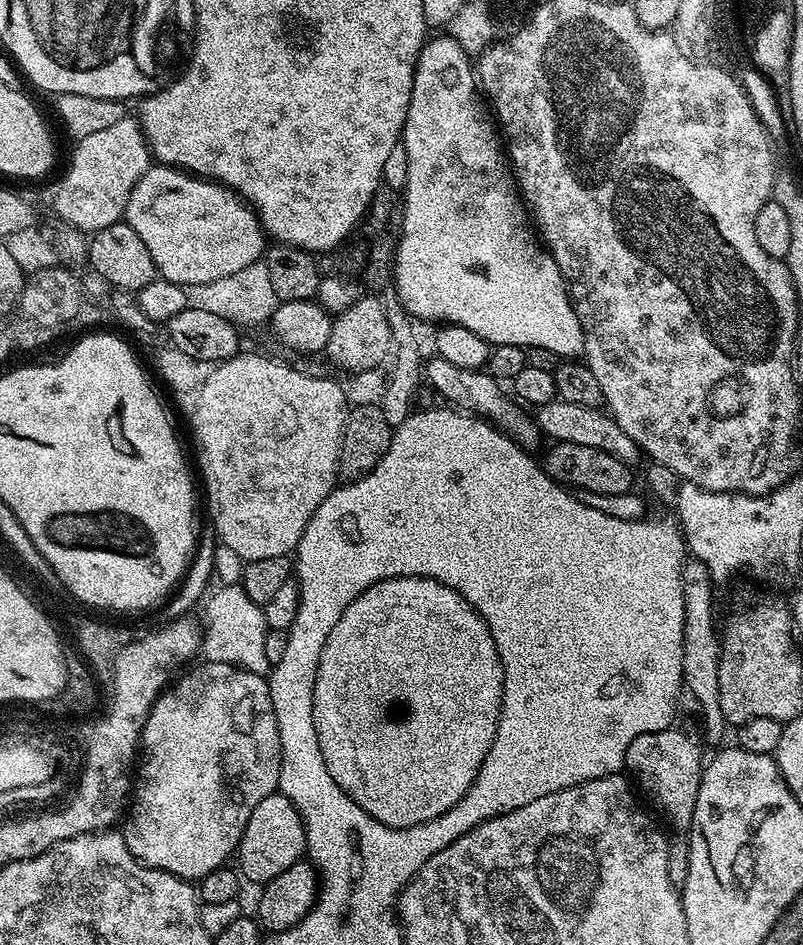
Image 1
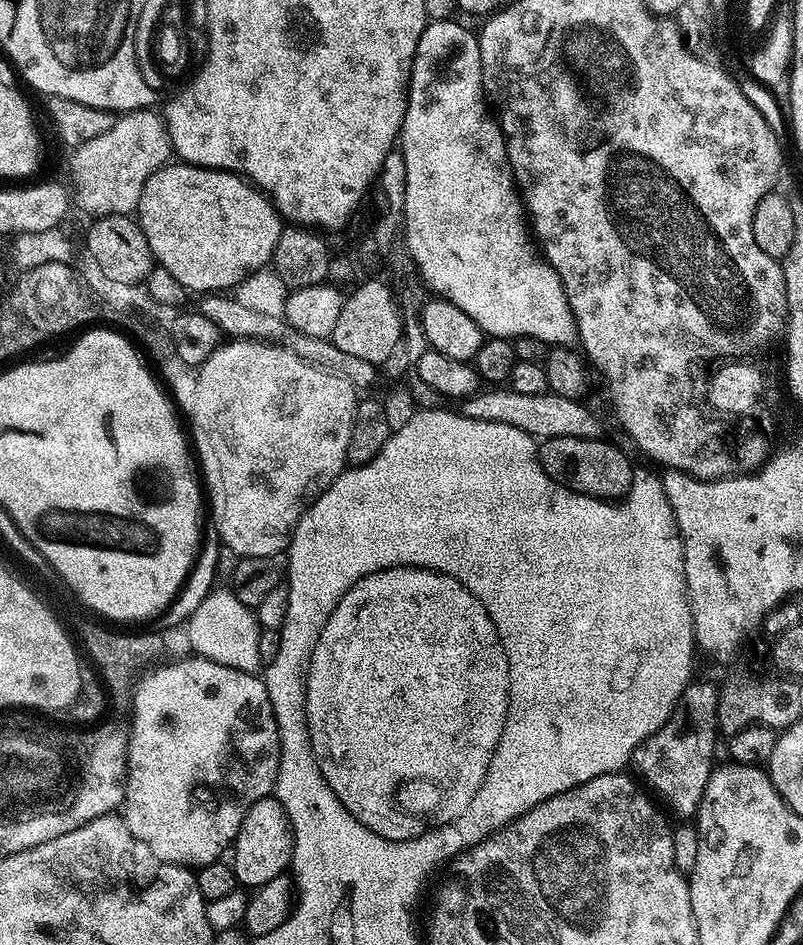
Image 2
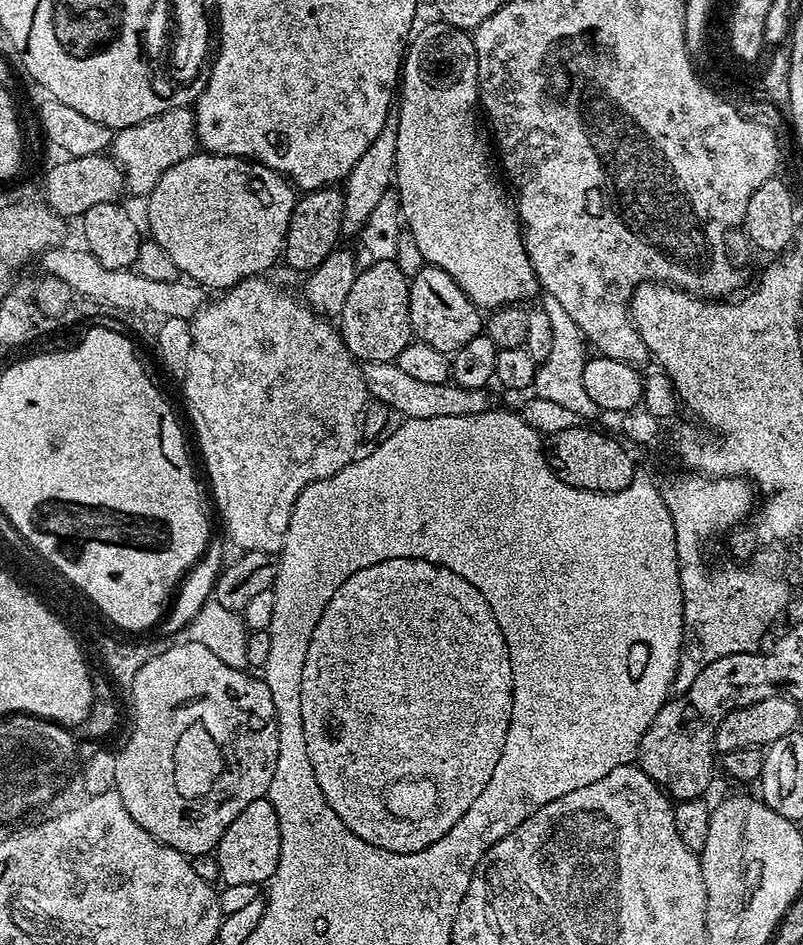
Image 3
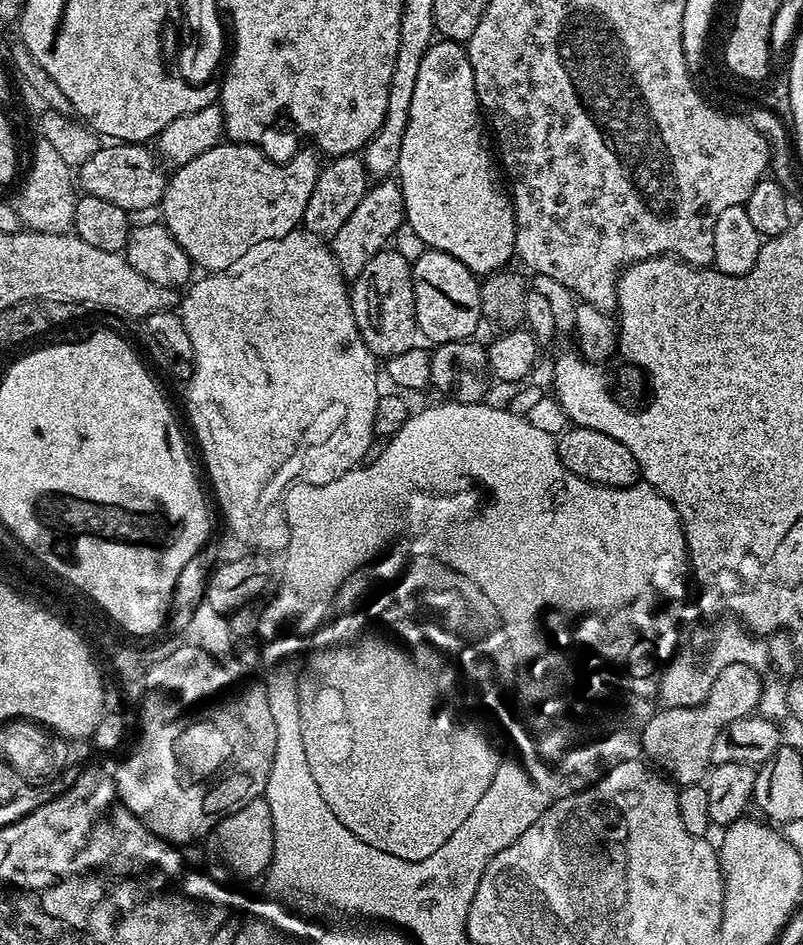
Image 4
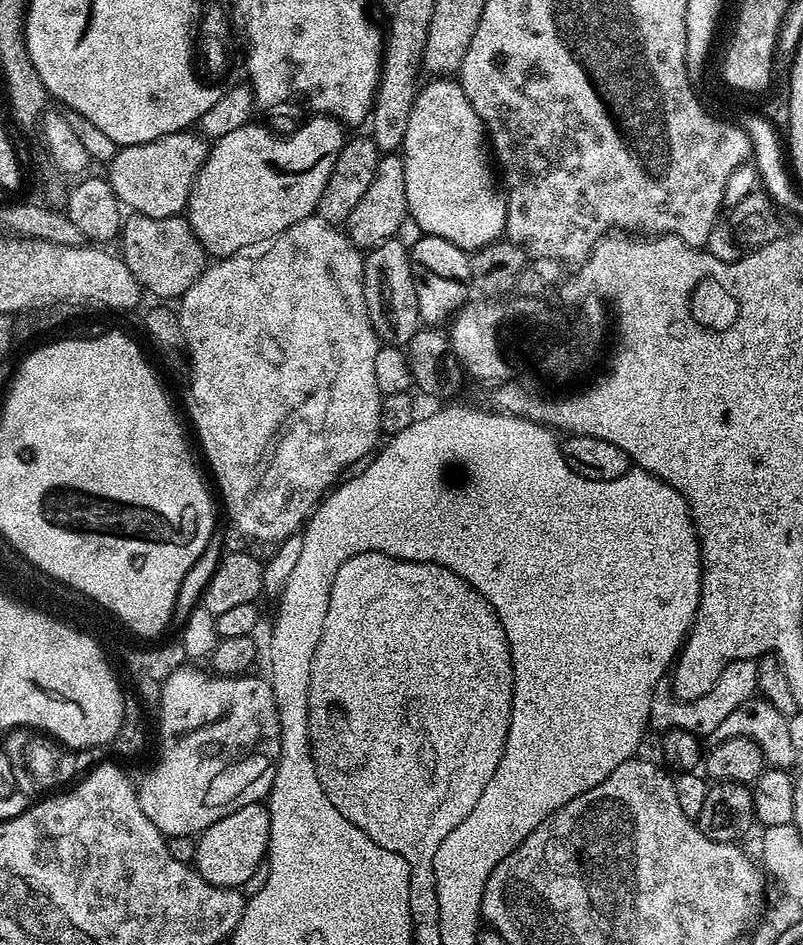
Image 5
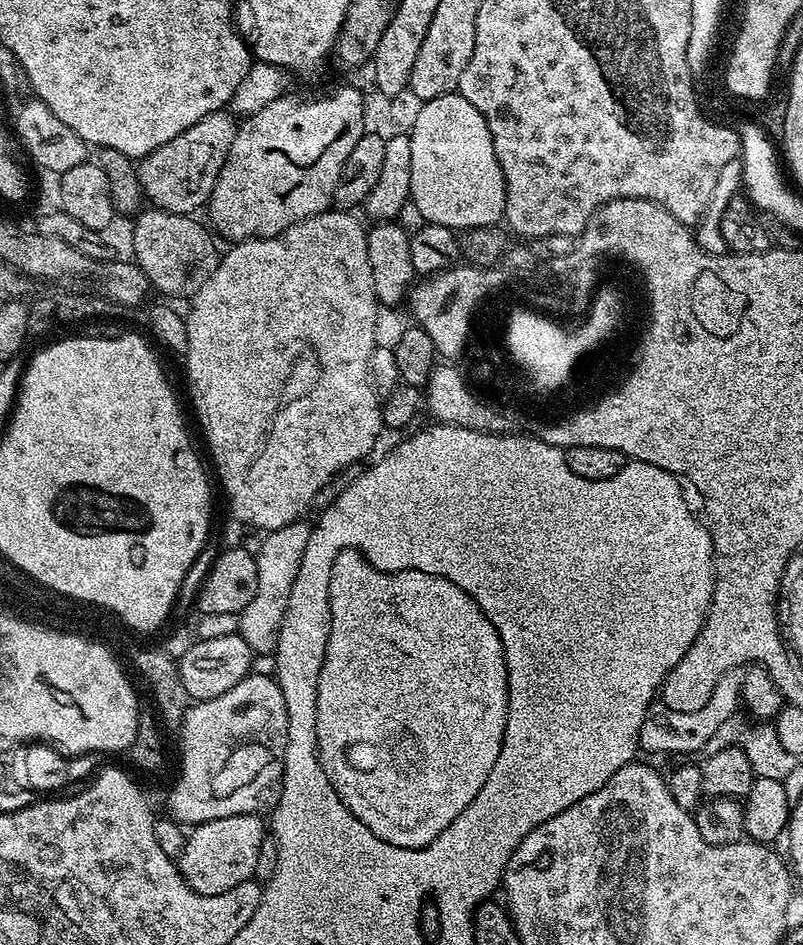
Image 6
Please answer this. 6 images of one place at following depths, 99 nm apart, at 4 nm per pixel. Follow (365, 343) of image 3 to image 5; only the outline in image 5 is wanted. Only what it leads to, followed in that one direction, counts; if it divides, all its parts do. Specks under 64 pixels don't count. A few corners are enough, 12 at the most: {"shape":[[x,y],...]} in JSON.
{"shape":[[407,243],[364,256],[368,317],[381,341],[422,327]]}

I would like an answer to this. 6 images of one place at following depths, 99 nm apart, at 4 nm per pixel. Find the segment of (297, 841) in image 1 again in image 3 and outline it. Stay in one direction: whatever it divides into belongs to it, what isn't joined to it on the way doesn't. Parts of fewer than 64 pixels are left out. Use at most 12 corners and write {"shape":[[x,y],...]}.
{"shape":[[266,798],[216,843],[225,885],[267,885],[282,830]]}

